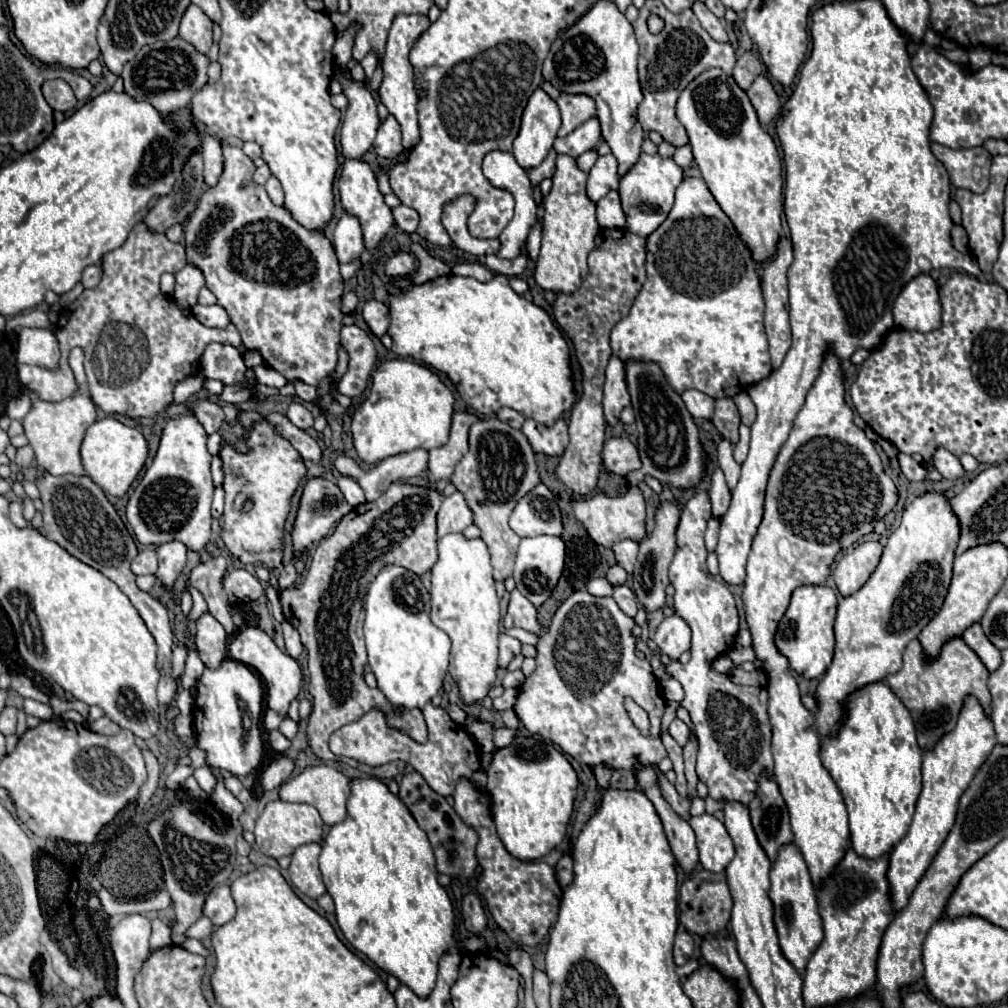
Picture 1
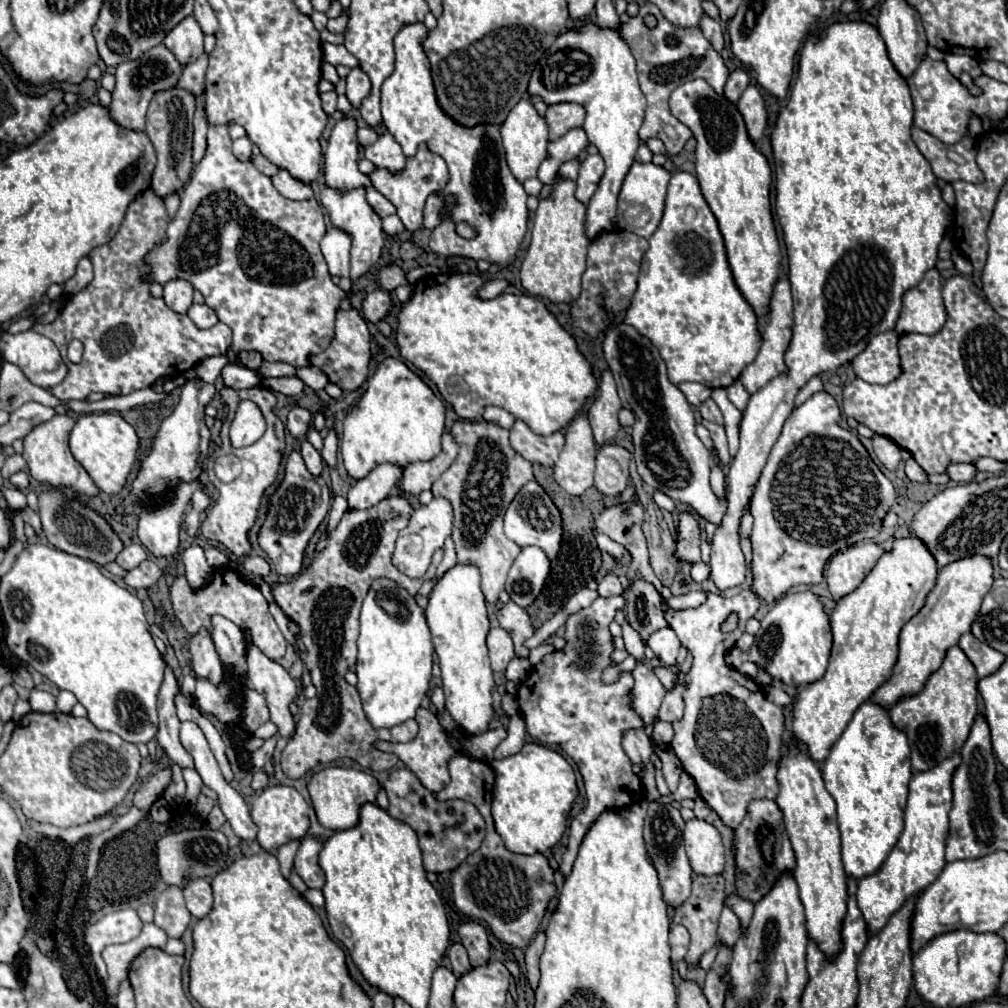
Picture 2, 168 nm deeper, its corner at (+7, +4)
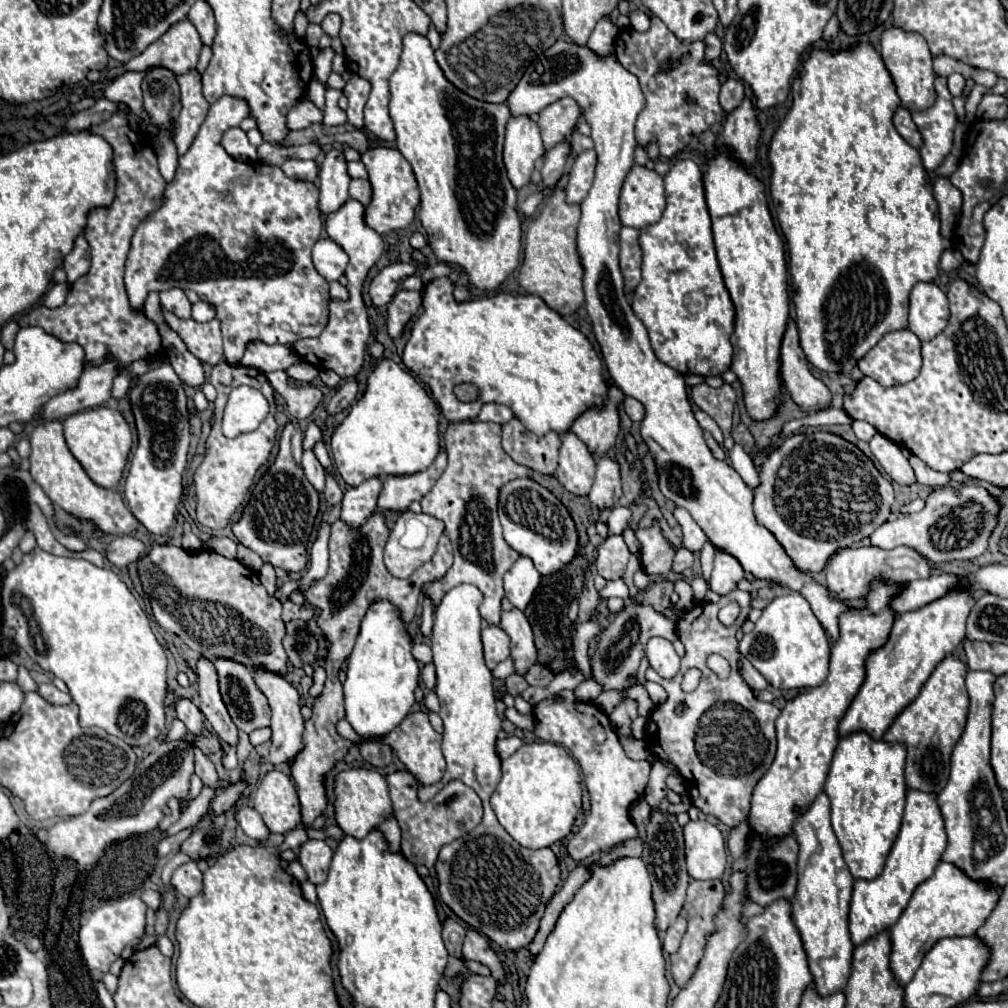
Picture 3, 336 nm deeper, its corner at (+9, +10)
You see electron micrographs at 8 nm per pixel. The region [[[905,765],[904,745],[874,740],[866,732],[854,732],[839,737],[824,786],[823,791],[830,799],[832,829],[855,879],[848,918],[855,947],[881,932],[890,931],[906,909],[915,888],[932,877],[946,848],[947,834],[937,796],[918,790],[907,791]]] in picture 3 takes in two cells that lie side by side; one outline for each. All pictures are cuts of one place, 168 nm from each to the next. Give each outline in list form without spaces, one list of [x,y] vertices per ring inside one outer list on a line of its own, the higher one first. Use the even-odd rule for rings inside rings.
[[[866,732],[839,737],[824,792],[831,805],[831,825],[847,867],[854,879],[874,880],[883,872],[885,860],[900,832],[906,802],[906,750],[904,745],[874,740]]]
[[[918,790],[907,791],[900,832],[885,860],[883,872],[874,880],[854,881],[848,924],[855,947],[881,932],[890,931],[906,909],[915,888],[934,874],[946,844],[947,834],[937,796]]]

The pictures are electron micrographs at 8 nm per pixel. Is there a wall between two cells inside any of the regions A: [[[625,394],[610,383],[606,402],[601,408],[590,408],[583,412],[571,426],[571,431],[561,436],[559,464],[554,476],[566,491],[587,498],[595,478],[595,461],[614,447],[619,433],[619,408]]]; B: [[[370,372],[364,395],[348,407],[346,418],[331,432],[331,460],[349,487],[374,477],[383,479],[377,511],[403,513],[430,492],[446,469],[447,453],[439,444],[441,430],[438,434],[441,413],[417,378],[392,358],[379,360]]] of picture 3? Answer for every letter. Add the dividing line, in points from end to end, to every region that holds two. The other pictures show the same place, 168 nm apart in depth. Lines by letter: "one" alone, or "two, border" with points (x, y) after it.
A: two, border (571, 430), (584, 444), (595, 458)
B: two, border (441, 447), (425, 469), (411, 474), (387, 475), (382, 478)

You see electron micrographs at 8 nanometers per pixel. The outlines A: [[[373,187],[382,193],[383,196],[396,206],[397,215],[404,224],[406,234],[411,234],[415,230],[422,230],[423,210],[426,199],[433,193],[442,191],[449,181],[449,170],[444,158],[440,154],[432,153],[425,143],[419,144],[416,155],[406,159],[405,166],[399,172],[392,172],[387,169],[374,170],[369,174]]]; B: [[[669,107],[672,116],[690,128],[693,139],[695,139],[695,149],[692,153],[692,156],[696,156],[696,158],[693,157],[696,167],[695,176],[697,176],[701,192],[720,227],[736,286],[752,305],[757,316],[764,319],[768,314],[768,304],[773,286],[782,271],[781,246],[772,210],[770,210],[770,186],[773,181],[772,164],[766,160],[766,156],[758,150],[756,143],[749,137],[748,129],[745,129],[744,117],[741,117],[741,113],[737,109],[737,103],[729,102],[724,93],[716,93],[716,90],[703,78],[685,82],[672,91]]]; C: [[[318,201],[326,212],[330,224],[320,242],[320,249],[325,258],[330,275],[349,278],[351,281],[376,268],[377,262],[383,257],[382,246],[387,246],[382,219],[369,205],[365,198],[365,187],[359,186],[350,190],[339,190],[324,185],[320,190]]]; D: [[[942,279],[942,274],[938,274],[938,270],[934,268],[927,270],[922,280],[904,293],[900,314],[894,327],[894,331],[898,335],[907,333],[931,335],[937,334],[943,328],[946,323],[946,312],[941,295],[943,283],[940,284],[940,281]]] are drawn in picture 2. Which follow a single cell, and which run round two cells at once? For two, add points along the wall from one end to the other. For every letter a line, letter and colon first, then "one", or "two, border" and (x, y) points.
A: one
B: one
C: two, border (330, 225), (332, 224), (342, 229), (351, 238), (349, 277)
D: one

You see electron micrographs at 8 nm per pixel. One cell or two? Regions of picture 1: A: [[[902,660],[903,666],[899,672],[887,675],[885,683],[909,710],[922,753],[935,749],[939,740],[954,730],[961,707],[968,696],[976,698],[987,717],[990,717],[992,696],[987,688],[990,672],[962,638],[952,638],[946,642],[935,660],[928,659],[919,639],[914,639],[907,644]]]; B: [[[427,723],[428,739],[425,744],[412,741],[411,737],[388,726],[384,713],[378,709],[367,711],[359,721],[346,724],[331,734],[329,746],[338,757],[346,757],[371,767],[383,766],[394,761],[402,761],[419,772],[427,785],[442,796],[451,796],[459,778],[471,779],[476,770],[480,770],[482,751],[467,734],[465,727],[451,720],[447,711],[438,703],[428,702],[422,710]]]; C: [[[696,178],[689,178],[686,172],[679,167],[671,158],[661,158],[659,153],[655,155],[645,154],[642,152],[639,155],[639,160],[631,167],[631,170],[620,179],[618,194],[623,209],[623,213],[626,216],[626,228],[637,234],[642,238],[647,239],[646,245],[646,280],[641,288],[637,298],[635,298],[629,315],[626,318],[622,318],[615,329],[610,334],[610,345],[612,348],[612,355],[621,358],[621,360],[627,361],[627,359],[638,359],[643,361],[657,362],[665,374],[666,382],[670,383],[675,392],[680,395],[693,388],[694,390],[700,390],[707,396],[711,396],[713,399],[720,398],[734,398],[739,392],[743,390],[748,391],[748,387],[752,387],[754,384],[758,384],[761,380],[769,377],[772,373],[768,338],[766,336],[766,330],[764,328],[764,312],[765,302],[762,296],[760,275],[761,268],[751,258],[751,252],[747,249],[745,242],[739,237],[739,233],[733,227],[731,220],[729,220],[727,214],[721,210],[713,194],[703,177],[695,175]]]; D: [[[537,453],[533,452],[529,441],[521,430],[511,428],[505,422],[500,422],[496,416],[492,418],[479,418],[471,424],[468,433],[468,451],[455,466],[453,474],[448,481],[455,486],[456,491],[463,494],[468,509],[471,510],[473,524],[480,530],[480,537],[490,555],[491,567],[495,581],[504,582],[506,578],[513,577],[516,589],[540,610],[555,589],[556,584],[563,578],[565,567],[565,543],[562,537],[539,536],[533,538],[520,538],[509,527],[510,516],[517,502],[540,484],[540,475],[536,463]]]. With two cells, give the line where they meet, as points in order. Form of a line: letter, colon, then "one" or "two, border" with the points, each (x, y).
A: one
B: one
C: two, border (686, 175), (674, 191), (673, 203), (666, 217), (647, 238)
D: two, border (522, 539), (518, 543), (515, 554), (512, 576)

